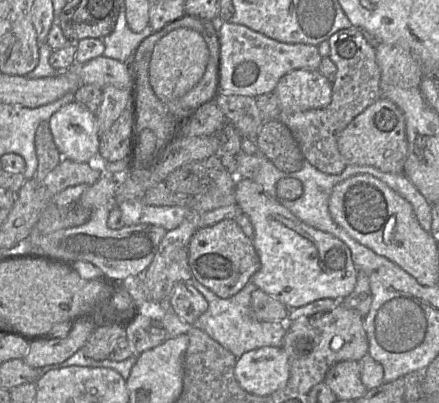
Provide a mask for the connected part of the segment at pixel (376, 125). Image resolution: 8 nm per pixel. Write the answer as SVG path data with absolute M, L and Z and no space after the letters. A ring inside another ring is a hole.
M380 98L350 122L337 143L347 165L371 166L385 173L403 174L408 153L404 114L395 103Z

